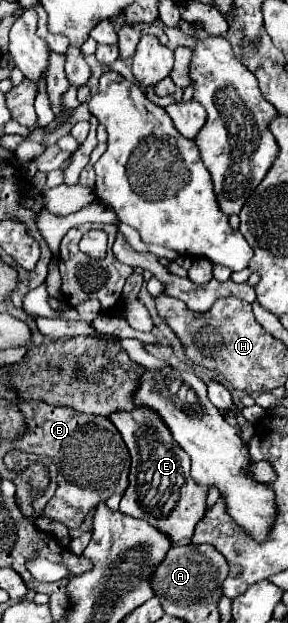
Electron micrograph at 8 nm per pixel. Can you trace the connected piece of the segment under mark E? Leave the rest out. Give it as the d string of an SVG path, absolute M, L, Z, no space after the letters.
M138 405L132 411L116 411L116 413L112 413L110 421L120 431L122 439L130 451L130 457L132 457L130 485L120 501L120 511L126 515L138 517L138 519L146 519L150 525L162 529L168 537L172 537L172 543L180 543L180 541L190 539L196 523L206 513L208 489L196 485L194 479L190 477L190 461L188 461L186 451L180 445L176 445L170 429L164 425L164 421L160 421L160 417L156 417L156 413L152 413L150 409L144 409L144 405Z

